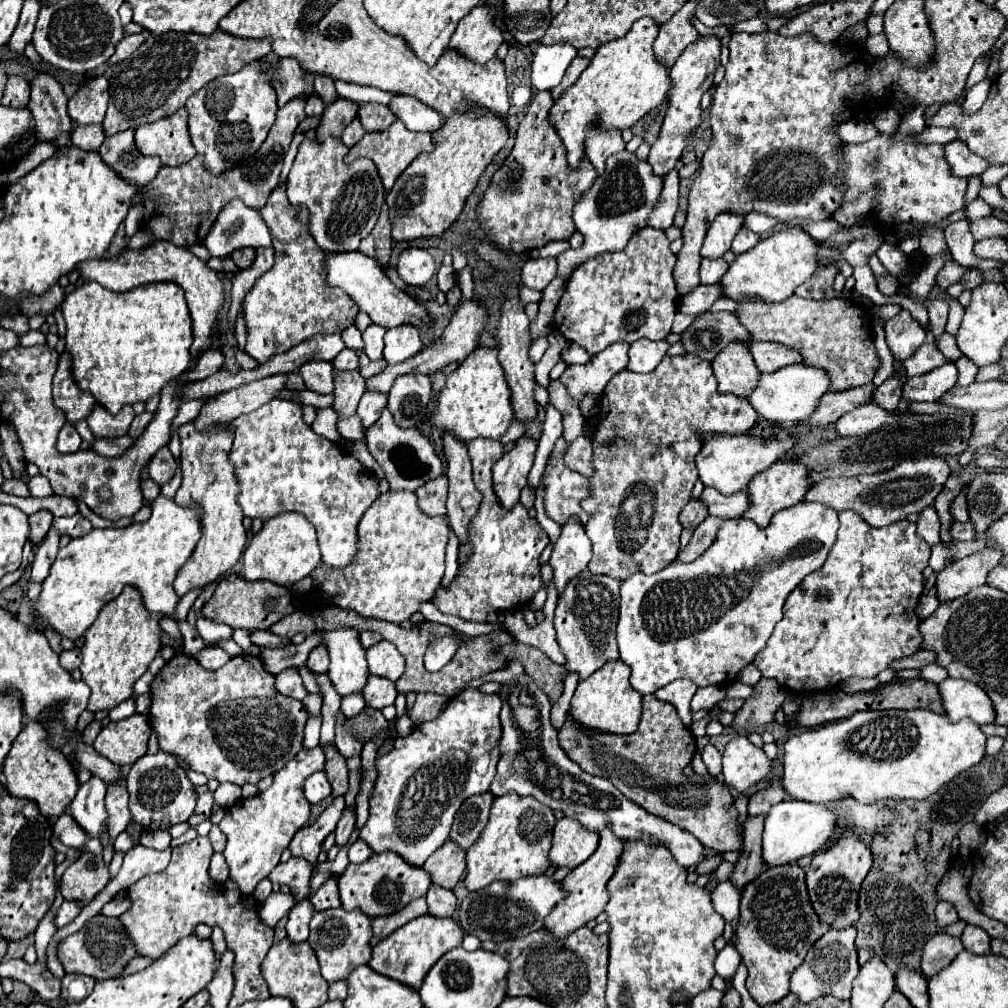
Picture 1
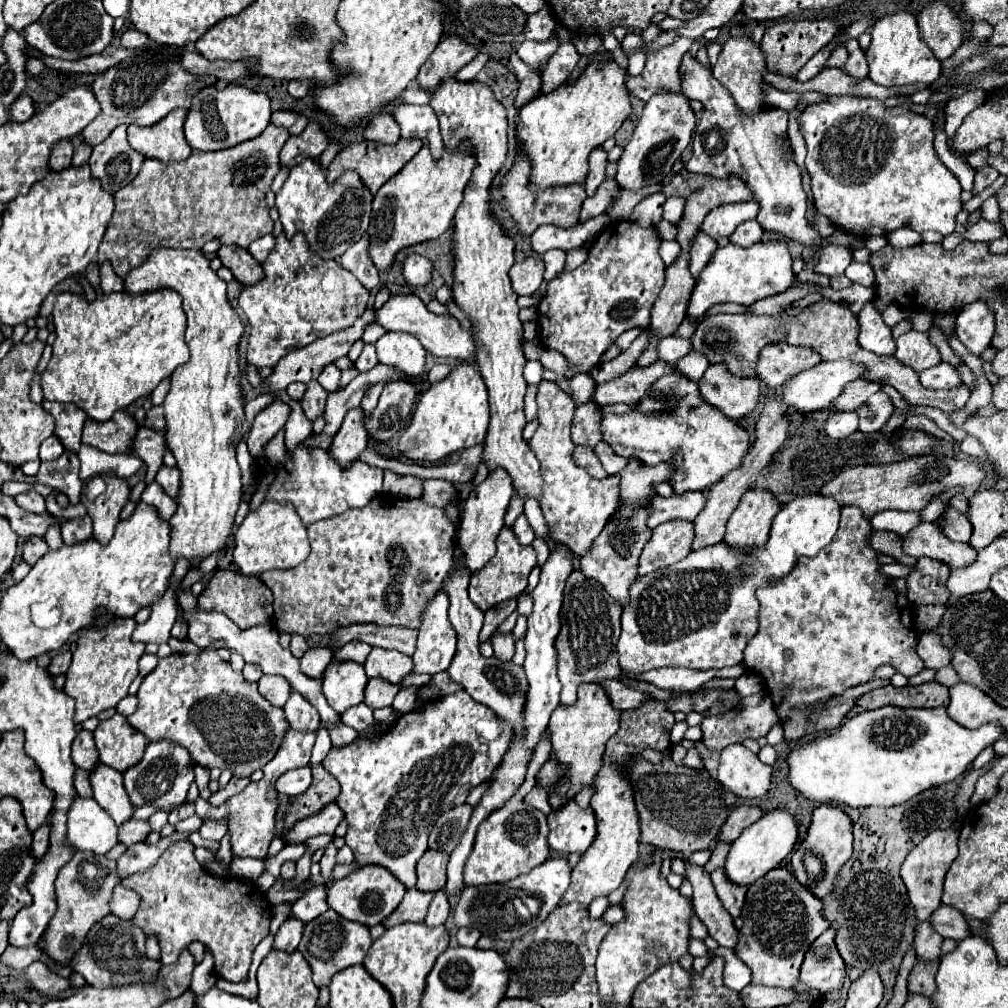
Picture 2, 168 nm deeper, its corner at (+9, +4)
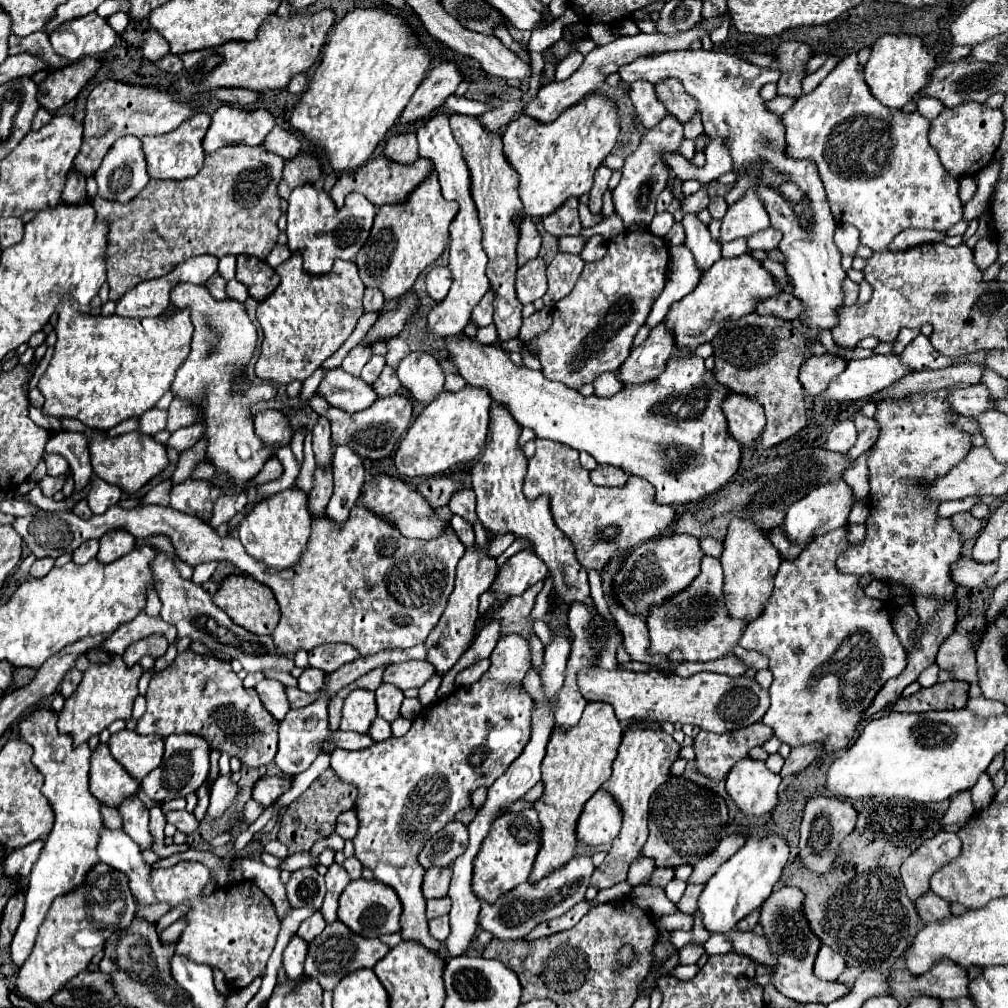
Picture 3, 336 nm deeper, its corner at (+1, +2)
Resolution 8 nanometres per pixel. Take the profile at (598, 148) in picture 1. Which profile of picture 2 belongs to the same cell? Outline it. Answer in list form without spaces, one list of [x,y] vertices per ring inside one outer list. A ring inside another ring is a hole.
[[[603,147],[593,149],[593,153],[589,155],[589,175],[587,175],[587,181],[585,181],[587,195],[593,195],[595,189],[603,183],[605,165],[607,165],[607,151]]]

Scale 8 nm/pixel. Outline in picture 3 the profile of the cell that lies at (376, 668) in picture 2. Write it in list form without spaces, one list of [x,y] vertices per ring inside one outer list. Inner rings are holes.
[[[405,661],[405,663],[391,663],[385,669],[383,683],[391,683],[401,691],[419,689],[425,685],[435,673],[435,667],[427,661]]]

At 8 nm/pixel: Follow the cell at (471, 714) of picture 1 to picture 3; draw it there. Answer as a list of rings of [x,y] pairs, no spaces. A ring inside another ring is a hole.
[[[507,635],[497,643],[489,661],[491,665],[479,681],[459,687],[437,705],[423,709],[405,737],[391,737],[361,751],[335,749],[331,755],[331,767],[339,779],[359,789],[355,857],[375,873],[377,881],[397,893],[403,905],[401,937],[423,943],[443,959],[447,959],[443,943],[433,939],[427,929],[421,893],[425,871],[417,863],[417,853],[457,811],[471,805],[471,793],[477,787],[491,787],[505,773],[531,735],[533,699],[523,689],[523,679],[531,669],[529,643],[519,635]]]

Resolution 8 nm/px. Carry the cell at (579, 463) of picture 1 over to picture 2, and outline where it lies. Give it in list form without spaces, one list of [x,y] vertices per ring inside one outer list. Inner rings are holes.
[[[577,445],[575,451],[573,451],[573,459],[575,459],[577,465],[581,465],[591,477],[595,477],[595,479],[605,479],[605,477],[607,477],[607,473],[603,471],[603,467],[599,469],[599,459],[597,459],[597,455],[593,453],[591,447],[581,447],[581,445]]]

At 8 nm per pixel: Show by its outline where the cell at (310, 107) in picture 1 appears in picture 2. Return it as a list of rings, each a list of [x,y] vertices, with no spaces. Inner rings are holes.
[[[275,111],[273,117],[271,117],[271,121],[273,121],[275,125],[287,127],[291,135],[299,135],[299,133],[305,129],[305,125],[309,123],[307,115],[297,113],[297,111]]]

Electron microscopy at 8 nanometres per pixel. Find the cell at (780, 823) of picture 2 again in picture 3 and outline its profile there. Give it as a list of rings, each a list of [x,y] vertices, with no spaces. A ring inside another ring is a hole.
[[[769,835],[765,839],[749,839],[719,871],[705,883],[699,895],[699,913],[703,919],[703,927],[709,933],[729,933],[735,925],[759,909],[761,903],[771,895],[773,885],[781,877],[781,869],[789,859],[789,847],[785,839],[777,835]]]

